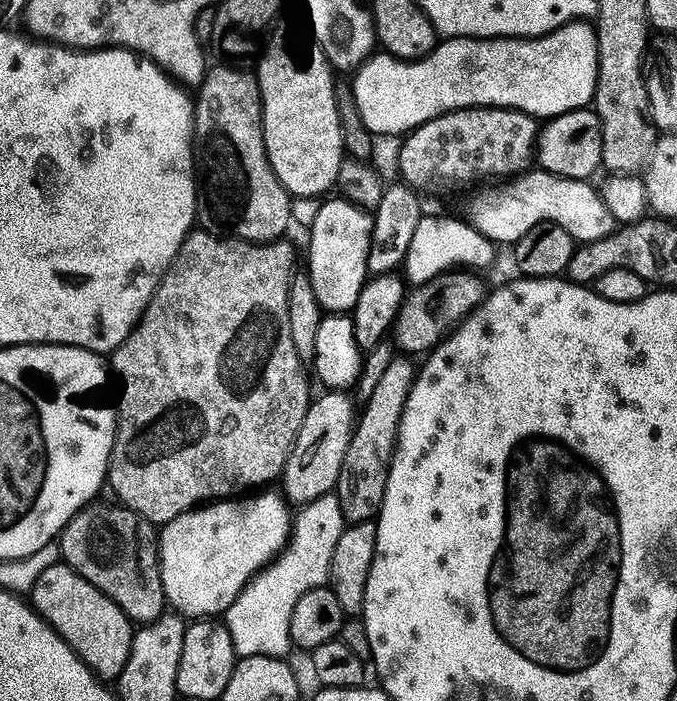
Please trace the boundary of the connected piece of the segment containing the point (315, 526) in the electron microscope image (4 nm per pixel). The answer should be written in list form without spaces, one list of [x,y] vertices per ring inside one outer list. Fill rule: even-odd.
[[[335,491],[326,493],[322,498],[314,498],[312,504],[303,505],[295,513],[288,542],[279,556],[253,576],[252,581],[238,594],[238,598],[234,598],[227,612],[223,613],[222,619],[230,630],[237,657],[284,658],[289,655],[288,648],[293,647],[290,614],[294,614],[294,606],[298,598],[306,594],[306,590],[327,585],[330,558],[334,558],[334,545],[338,538],[342,538],[345,526],[342,506],[338,506]]]

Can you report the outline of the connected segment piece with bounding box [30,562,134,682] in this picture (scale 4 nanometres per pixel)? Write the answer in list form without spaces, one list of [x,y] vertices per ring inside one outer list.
[[[57,562],[50,570],[42,570],[34,582],[30,603],[101,681],[112,682],[122,674],[126,658],[130,658],[134,624],[98,586],[86,582],[69,564]]]

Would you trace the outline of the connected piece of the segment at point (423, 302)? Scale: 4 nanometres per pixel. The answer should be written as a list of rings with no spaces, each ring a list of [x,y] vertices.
[[[451,270],[424,284],[415,285],[405,295],[390,329],[395,347],[404,354],[424,354],[435,348],[445,336],[455,332],[486,297],[486,287],[480,276],[483,275],[472,270]]]

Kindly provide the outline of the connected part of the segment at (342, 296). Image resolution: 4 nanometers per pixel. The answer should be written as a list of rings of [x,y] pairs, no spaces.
[[[343,198],[336,200],[325,199],[316,217],[312,220],[312,233],[308,236],[308,269],[306,275],[314,286],[314,294],[318,298],[321,309],[325,313],[342,312],[351,313],[358,302],[359,292],[369,279],[368,251],[370,250],[370,238],[372,237],[373,213],[359,204],[352,204]]]

